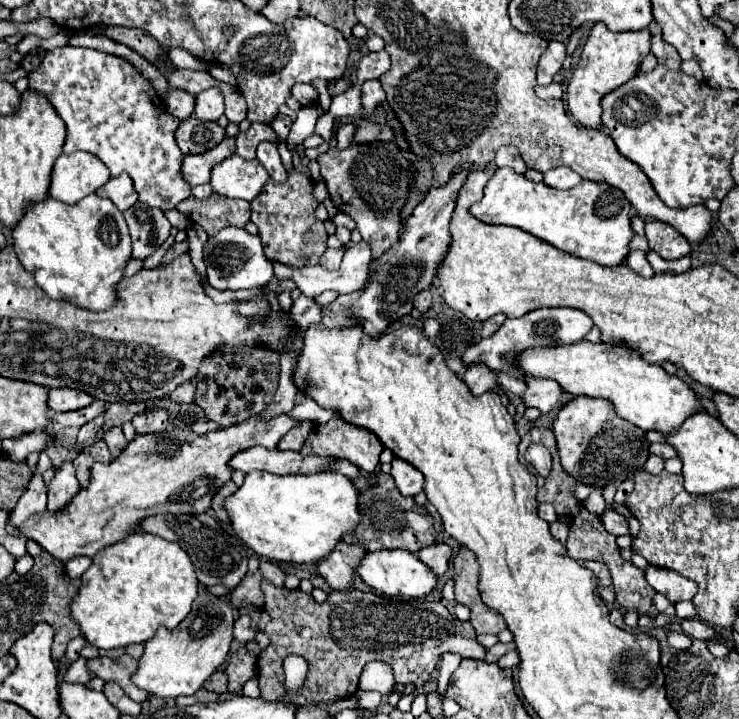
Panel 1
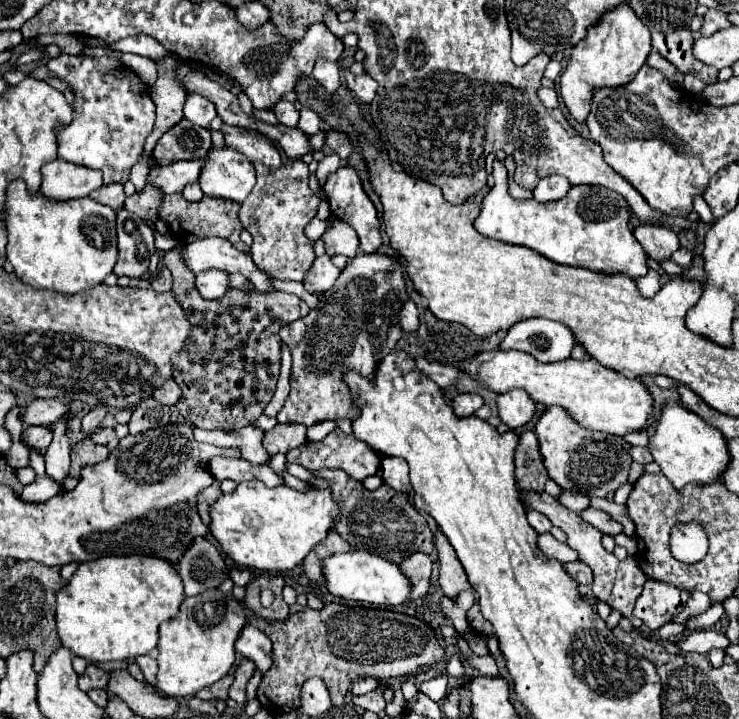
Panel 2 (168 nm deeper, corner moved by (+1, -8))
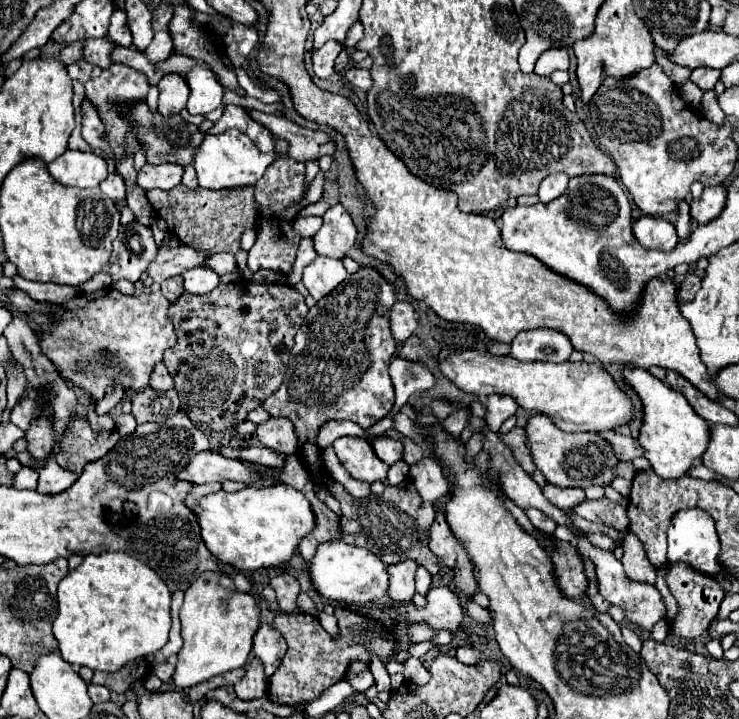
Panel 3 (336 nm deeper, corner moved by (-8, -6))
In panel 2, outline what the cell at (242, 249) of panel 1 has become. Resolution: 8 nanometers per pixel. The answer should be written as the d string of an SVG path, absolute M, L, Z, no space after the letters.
M213 268L213 270L207 270L207 272L199 272L195 286L197 286L197 290L203 298L219 300L231 290L229 278L231 278L229 272L221 272L221 270Z

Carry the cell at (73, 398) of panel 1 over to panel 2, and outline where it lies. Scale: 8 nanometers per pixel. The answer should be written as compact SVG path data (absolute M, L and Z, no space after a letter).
M37 398L27 406L23 420L27 424L47 426L47 424L51 424L51 420L59 420L59 416L63 416L63 412L71 412L71 406L67 402L57 400L57 398L51 398L51 400Z

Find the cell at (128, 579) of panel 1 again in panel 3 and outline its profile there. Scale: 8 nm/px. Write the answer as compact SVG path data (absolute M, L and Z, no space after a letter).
M128 552L90 554L58 584L58 614L52 634L58 642L60 656L72 666L86 666L100 672L116 672L128 662L158 652L168 642L172 594L166 582L146 564Z

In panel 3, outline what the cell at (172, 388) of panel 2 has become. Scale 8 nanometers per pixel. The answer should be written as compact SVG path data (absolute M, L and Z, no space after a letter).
M162 362L156 364L154 370L152 370L150 388L154 388L154 390L170 390L170 388L174 388L174 380L172 380L172 376L168 374L168 370L166 370L166 366Z

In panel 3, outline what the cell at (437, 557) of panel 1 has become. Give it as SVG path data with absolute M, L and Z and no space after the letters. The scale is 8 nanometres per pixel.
M404 560L400 564L388 566L390 584L388 584L388 596L396 602L408 602L414 596L414 572L418 564L412 560Z

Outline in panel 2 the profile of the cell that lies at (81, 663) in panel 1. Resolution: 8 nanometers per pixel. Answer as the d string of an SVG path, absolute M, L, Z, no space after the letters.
M87 666L85 672L79 676L79 688L85 690L85 692L89 692L93 688L105 688L107 680L109 680L107 672L103 672L95 666Z

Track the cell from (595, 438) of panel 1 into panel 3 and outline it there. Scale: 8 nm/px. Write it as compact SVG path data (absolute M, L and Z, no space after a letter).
M544 414L532 416L526 426L526 446L530 450L530 456L534 460L534 466L544 474L548 484L560 486L560 488L588 488L592 484L604 486L614 480L614 466L618 464L612 446L602 440L598 434L590 432L562 432L554 426L550 418L544 418Z

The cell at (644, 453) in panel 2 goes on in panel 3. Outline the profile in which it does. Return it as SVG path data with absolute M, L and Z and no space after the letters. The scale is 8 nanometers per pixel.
M604 430L604 432L598 432L598 434L606 442L610 442L610 446L612 446L612 450L614 450L614 454L616 454L618 460L632 460L632 458L636 458L636 456L642 454L640 444L632 436L622 436L622 434L614 432L614 430Z

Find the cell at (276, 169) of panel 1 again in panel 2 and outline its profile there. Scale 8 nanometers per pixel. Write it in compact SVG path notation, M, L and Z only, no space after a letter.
M223 126L221 132L225 134L225 142L229 148L239 150L247 160L251 162L263 162L269 168L279 168L281 164L281 154L279 150L265 140L263 136L251 136L251 134L243 134L239 128L233 126Z

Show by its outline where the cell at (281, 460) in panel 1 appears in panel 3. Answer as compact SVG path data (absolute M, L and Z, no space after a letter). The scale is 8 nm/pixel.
M212 450L198 452L192 458L192 462L178 474L180 480L192 482L192 484L222 482L222 480L240 480L248 484L258 476L260 474L252 468L252 464L242 460L228 460Z

